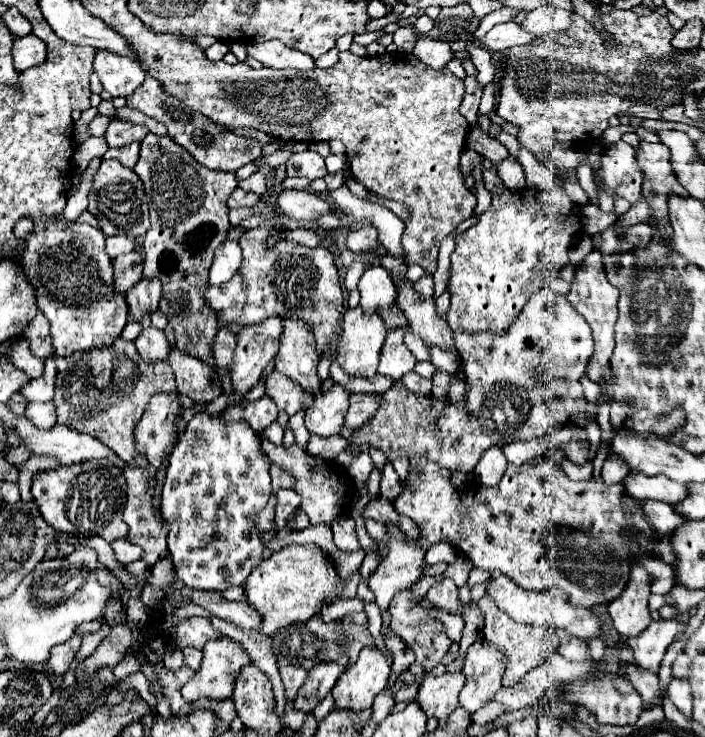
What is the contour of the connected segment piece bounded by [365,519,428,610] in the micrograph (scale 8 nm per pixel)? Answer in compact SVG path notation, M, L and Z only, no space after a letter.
M368 519L365 521L365 527L370 537L376 542L384 542L388 545L388 556L380 562L380 566L374 570L374 574L370 576L368 580L368 586L370 590L374 592L376 596L376 604L380 606L380 610L386 610L390 600L400 592L400 590L406 590L410 588L412 584L418 582L418 578L424 574L424 568L428 566L424 562L424 554L426 550L416 544L416 542L400 542L400 540L392 540L389 538L386 526L383 526L378 521Z

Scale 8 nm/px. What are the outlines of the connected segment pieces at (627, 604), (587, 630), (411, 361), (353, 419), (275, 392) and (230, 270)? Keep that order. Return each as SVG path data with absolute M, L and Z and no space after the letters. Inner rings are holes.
M632 564L632 580L628 582L628 588L624 588L620 598L608 604L612 624L622 638L638 636L652 622L648 610L648 596L650 576L642 568L642 564Z
M498 574L492 578L492 582L488 584L486 588L486 594L494 600L494 604L506 612L512 620L516 622L522 622L522 624L532 624L532 626L544 626L544 628L550 628L550 626L556 626L556 628L562 628L566 630L568 634L576 636L576 638L582 638L582 640L590 640L590 638L596 638L600 636L600 618L588 610L588 608L578 608L578 606L572 606L568 602L566 596L562 594L556 594L556 590L542 590L542 592L528 592L528 590L522 590L520 586L516 586L510 578Z
M402 328L390 330L382 346L378 372L394 380L402 380L404 374L410 374L414 370L416 362L418 362L416 356L404 344L404 330Z
M352 394L346 426L358 430L364 424L368 424L376 414L376 410L380 408L380 400L382 400L380 394Z
M272 372L266 376L264 380L266 386L266 396L270 396L278 410L284 410L288 416L294 416L298 410L310 408L314 396L304 392L298 384L292 384L292 380L288 380L284 374L280 372Z
M236 242L220 244L214 252L214 262L210 268L210 284L220 286L228 282L240 268L240 262L242 262L242 252Z

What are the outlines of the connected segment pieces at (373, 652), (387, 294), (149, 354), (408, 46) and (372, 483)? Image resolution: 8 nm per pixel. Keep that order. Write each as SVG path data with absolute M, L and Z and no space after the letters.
M364 648L358 660L348 666L332 688L336 708L340 710L364 710L370 708L376 694L388 686L390 660L378 648Z
M382 266L368 268L364 272L364 276L360 278L358 290L362 294L360 306L364 308L364 312L372 314L372 312L378 312L378 308L382 308L382 306L394 308L396 288L394 288L392 278L386 272L386 268L382 268Z
M154 326L146 328L146 330L138 336L136 348L138 348L138 354L142 356L142 360L148 362L148 364L154 364L154 362L158 362L158 360L166 360L168 354L170 354L170 344L166 342L164 332L156 330Z
M404 26L404 28L394 32L394 42L398 44L400 52L408 52L410 54L414 50L416 40L418 40L418 36L416 36L416 32L410 26Z
M374 467L368 480L368 492L370 499L374 499L379 495L379 484L381 480L381 472Z

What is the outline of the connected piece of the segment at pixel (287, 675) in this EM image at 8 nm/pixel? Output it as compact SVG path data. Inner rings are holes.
M284 666L284 668L280 668L280 676L282 676L284 688L286 688L286 698L292 702L296 698L298 688L306 680L306 670L300 666Z

